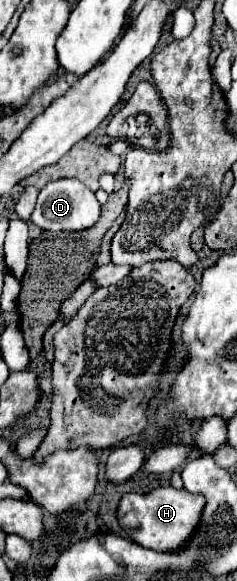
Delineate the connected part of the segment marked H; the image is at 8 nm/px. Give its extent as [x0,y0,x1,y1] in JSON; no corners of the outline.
[117,486,205,552]

